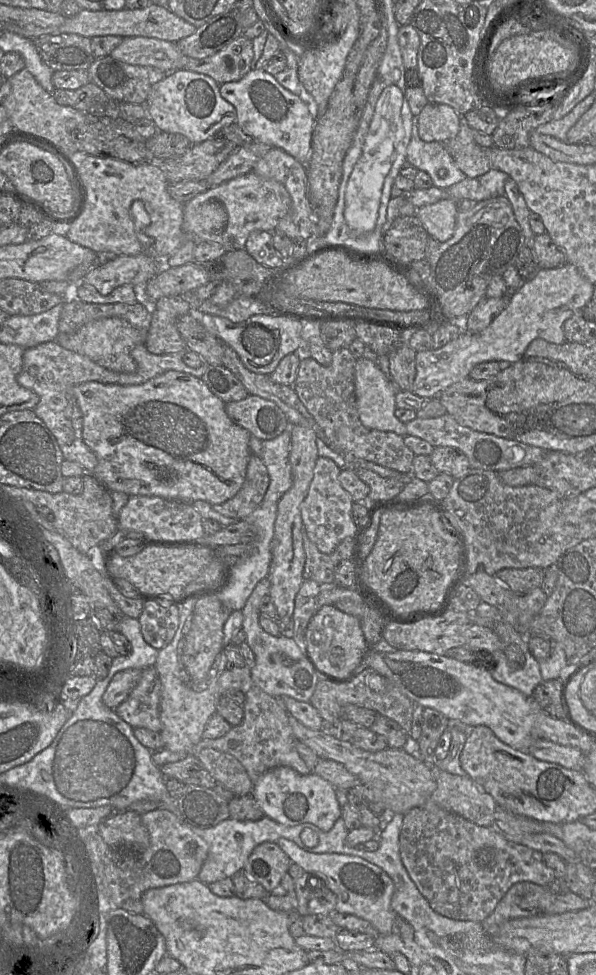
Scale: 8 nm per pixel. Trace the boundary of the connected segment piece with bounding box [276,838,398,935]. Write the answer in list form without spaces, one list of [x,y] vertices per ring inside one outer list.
[[[280,838],[276,843],[292,863],[321,879],[322,886],[334,893],[336,896],[336,912],[355,915],[367,920],[379,934],[393,933],[393,925],[396,916],[398,916],[391,908],[394,884],[382,869],[357,856],[338,853],[310,853],[285,838]]]

